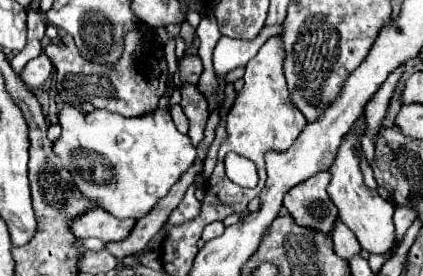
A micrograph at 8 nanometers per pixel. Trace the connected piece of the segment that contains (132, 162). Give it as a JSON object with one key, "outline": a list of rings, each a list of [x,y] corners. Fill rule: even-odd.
{"outline":[[[67,104],[59,112],[59,124],[63,132],[61,138],[53,142],[55,154],[73,172],[75,186],[117,218],[143,218],[157,204],[157,200],[169,192],[169,188],[177,182],[177,176],[181,176],[197,156],[189,136],[175,128],[167,108],[149,116],[127,118],[107,110],[93,110],[83,114],[75,106]],[[75,152],[93,152],[101,156],[103,164],[107,164],[113,172],[109,182],[89,188],[89,178],[85,178],[81,166],[77,164],[73,156]]]}

